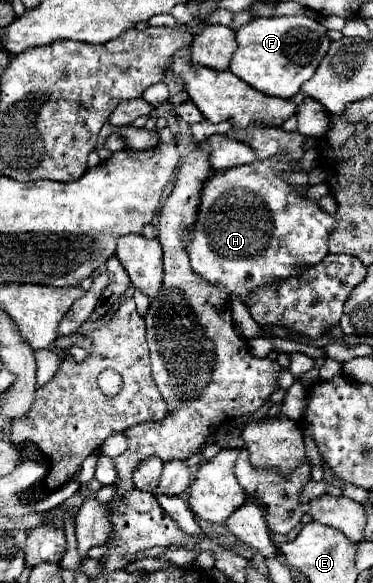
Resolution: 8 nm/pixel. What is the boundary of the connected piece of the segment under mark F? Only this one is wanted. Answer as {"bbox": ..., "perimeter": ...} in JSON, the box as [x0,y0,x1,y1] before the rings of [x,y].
{"bbox":[228,16,330,98],"perimeter":[[[310,16],[254,18],[254,22],[236,30],[236,42],[238,48],[228,70],[254,90],[278,98],[292,98],[298,94],[300,86],[312,78],[330,46],[328,30]]]}

